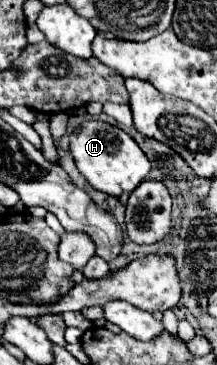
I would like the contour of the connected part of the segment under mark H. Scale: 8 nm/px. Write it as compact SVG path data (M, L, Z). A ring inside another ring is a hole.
M84 122L72 136L70 136L70 150L76 160L80 174L86 182L108 196L118 198L120 194L130 194L142 180L146 180L150 172L150 160L140 150L140 146L120 128L110 126L106 122Z

